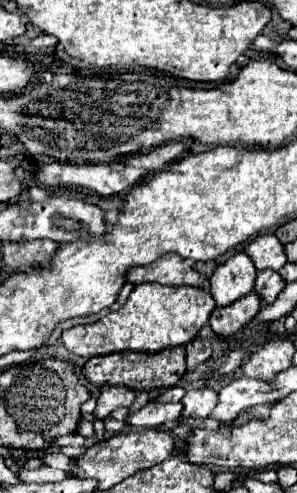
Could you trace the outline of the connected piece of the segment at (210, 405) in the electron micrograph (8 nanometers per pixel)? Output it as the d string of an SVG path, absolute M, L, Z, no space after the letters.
M207 387L199 389L189 389L185 397L181 399L183 403L183 417L207 417L217 403L217 393Z

